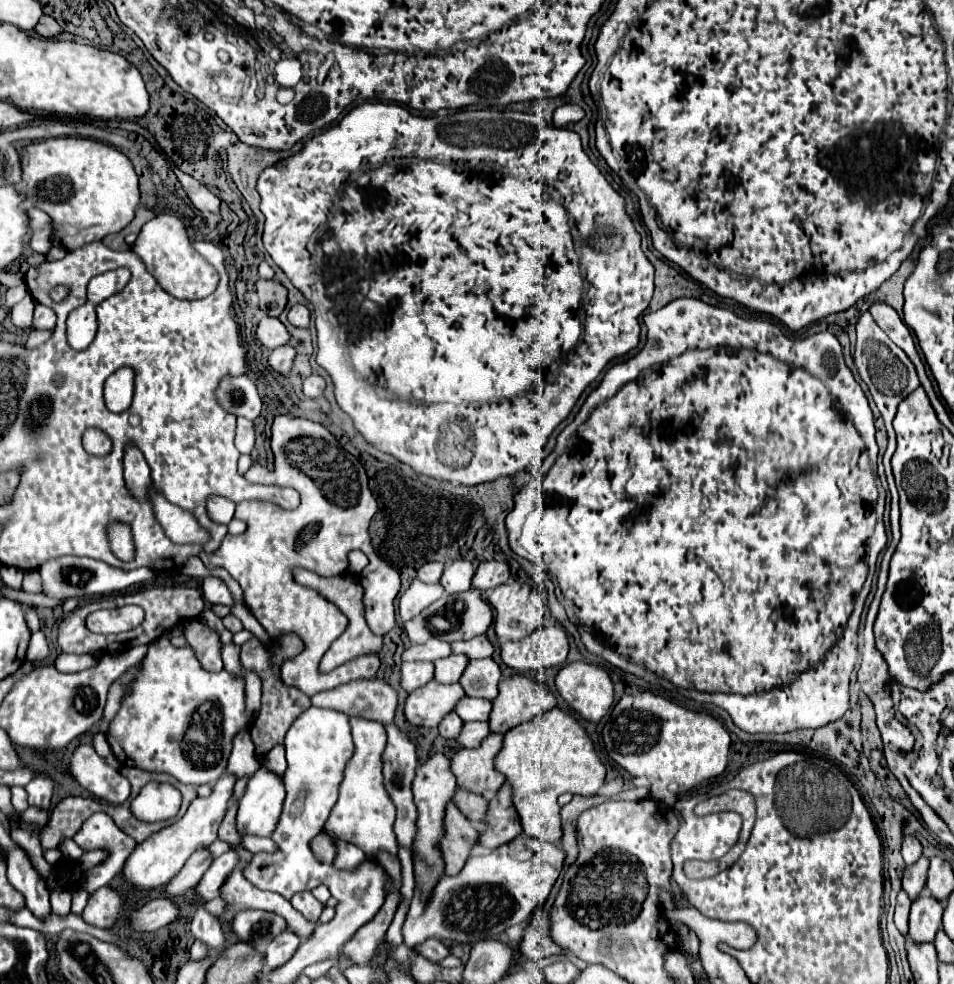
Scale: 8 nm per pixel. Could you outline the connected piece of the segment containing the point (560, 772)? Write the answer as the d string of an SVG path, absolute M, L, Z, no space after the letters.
M558 707L504 733L502 749L494 759L494 769L500 771L512 787L512 803L524 833L550 843L560 843L562 837L556 797L562 793L580 793L576 787L578 783L590 783L592 795L596 795L606 777L606 767L598 759L584 727L568 711Z

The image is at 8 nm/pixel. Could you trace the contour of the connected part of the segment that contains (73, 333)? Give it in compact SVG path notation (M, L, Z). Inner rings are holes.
M82 305L78 309L74 309L70 315L68 315L68 331L66 331L66 337L68 337L68 345L72 349L84 349L92 343L94 335L96 335L96 311L92 305Z

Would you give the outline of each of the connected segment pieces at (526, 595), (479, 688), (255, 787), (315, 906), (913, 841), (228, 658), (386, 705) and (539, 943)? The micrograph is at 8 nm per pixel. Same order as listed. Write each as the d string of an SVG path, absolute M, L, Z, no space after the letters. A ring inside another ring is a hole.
M510 581L510 583L504 583L500 587L496 587L490 595L492 595L492 607L494 607L494 631L496 631L496 637L500 643L501 657L502 657L502 645L508 643L508 641L520 641L522 637L530 635L532 631L536 631L540 625L542 625L542 619L544 619L544 609L542 607L536 607L532 601L530 601L530 585L526 583L518 583L518 581Z
M492 657L470 659L458 683L468 697L482 697L492 701L498 695L500 675L500 667L492 661Z
M260 769L246 787L238 803L236 831L244 835L270 837L280 821L284 803L284 783L274 773Z
M296 893L292 899L290 899L290 903L292 903L292 907L296 909L296 911L300 911L302 915L304 915L304 919L306 921L310 921L310 923L318 923L318 917L320 917L320 913L322 913L322 909L324 909L324 905L312 895L312 893Z
M908 837L902 843L902 857L906 861L906 865L914 865L920 857L922 857L922 845L916 837Z
M222 643L220 653L222 653L222 661L224 661L224 669L226 669L226 671L230 671L230 673L234 673L234 675L244 675L244 669L242 669L240 659L238 659L240 645Z
M366 679L350 681L330 691L320 691L312 697L312 705L336 709L346 715L358 715L386 725L394 719L398 695L388 683L380 679Z
M536 907L528 921L528 927L524 929L524 937L518 943L518 951L522 957L538 961L542 957L562 953L562 949L556 947L556 943L552 943L546 921L548 921L548 913L542 907Z

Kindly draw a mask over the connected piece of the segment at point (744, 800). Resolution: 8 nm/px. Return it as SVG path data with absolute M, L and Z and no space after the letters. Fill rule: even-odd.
M730 789L722 795L710 797L710 813L718 813L718 811L736 811L736 813L742 815L743 823L739 840L732 849L732 863L734 863L742 855L742 851L744 851L750 837L750 831L754 827L754 821L756 821L754 797L746 791Z

